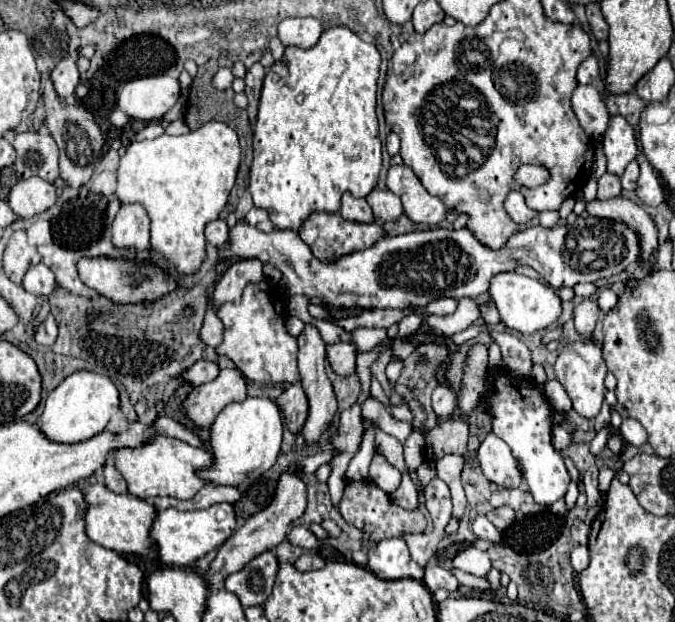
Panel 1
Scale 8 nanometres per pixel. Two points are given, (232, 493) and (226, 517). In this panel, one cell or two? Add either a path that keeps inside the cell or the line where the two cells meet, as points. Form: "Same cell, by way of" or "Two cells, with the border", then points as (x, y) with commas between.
Two cells, with the border (157, 510), (174, 507), (181, 511), (194, 511), (206, 509), (222, 502), (236, 505)

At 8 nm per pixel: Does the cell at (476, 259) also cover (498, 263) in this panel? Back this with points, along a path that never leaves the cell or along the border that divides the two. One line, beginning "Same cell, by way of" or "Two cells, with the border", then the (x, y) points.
Same cell, by way of (486, 265)

